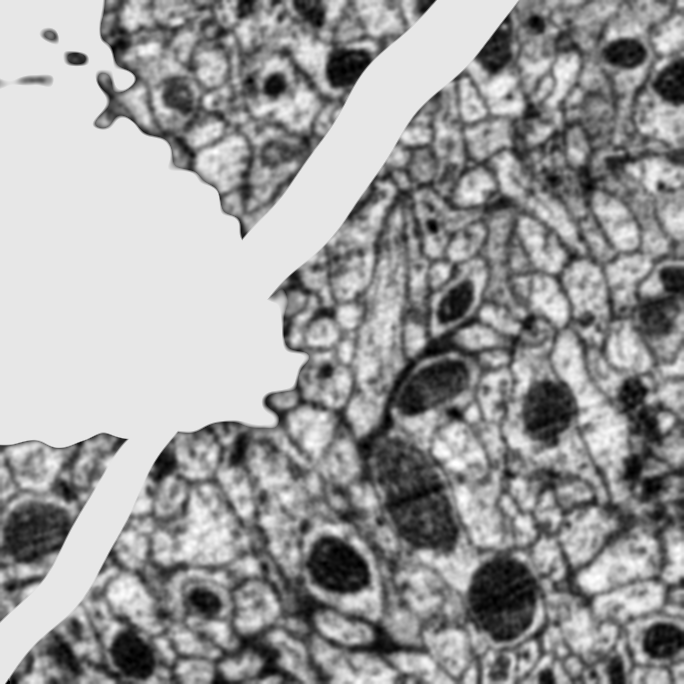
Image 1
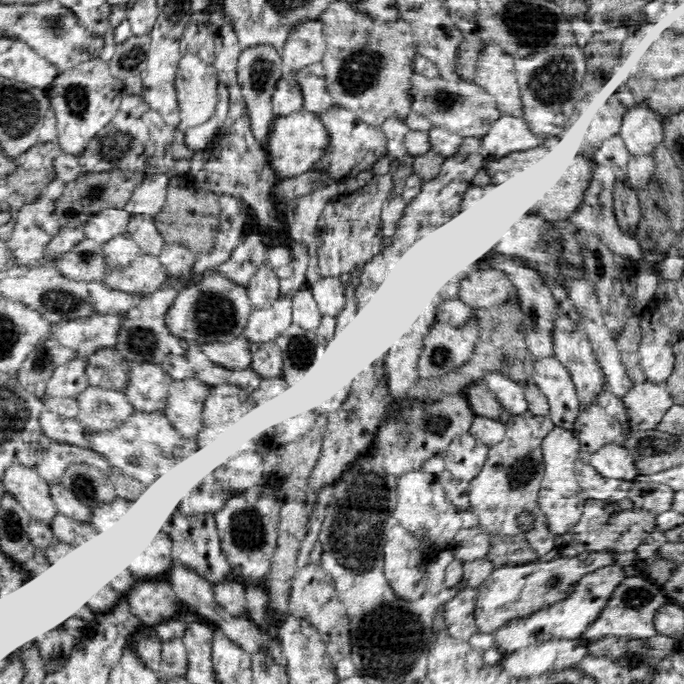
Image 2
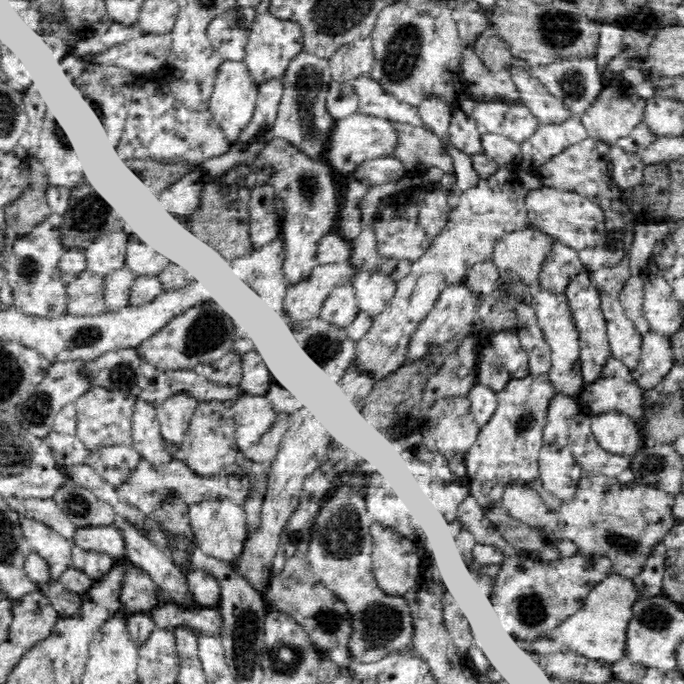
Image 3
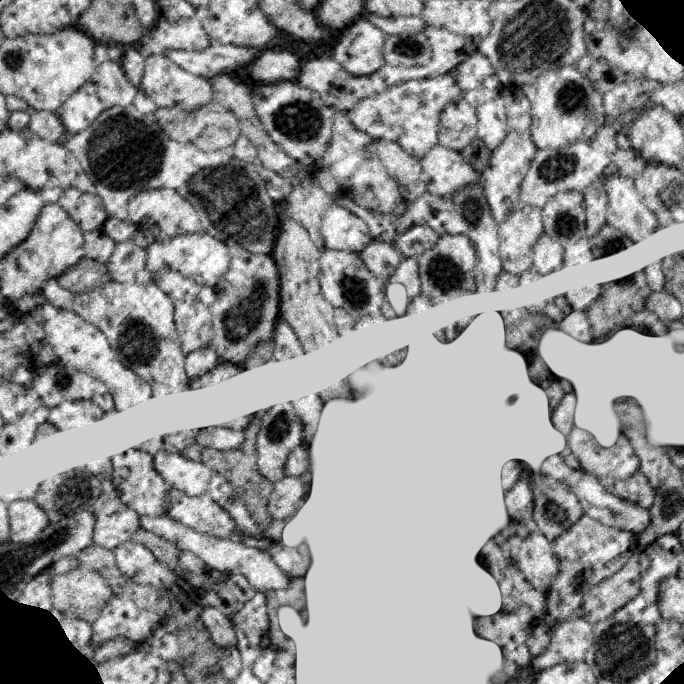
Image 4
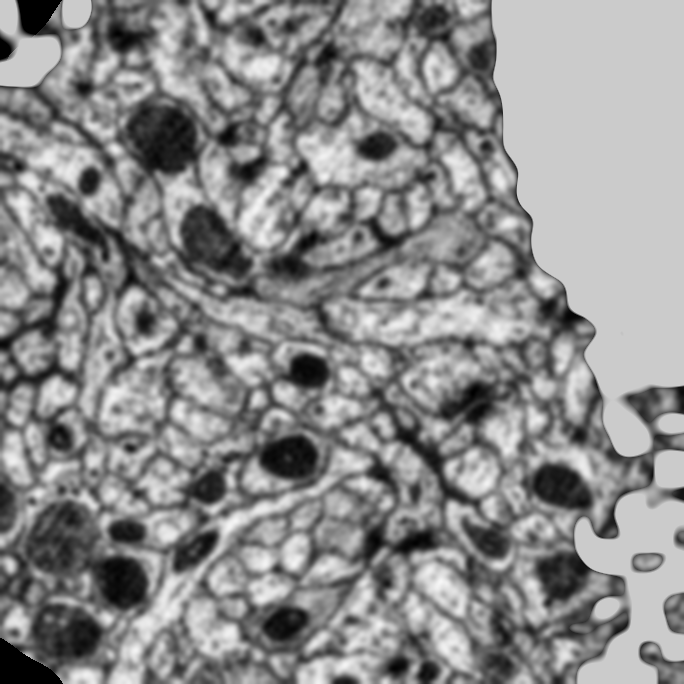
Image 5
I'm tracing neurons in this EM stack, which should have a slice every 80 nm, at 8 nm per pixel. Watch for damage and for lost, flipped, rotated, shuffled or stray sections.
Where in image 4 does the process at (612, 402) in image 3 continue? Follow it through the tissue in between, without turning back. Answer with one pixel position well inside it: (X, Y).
(138, 484)

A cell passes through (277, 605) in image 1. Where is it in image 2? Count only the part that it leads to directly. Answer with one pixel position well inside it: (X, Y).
(153, 555)

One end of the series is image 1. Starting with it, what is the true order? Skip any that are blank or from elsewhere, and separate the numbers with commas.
1, 4, 2, 5, 3

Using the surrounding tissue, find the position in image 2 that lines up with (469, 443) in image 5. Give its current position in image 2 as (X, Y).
(324, 166)

